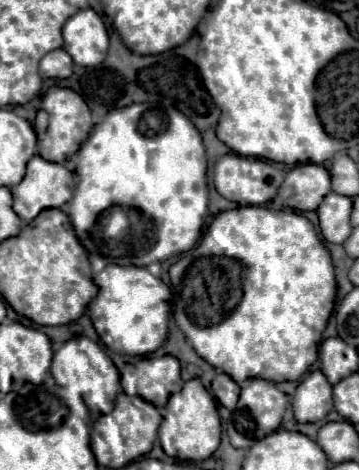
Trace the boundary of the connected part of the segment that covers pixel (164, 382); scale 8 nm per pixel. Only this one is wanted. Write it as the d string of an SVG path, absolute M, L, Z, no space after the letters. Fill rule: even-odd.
M164 355L160 358L143 358L127 364L121 371L121 387L129 396L143 396L157 408L163 408L169 396L183 387L180 364L177 358Z

